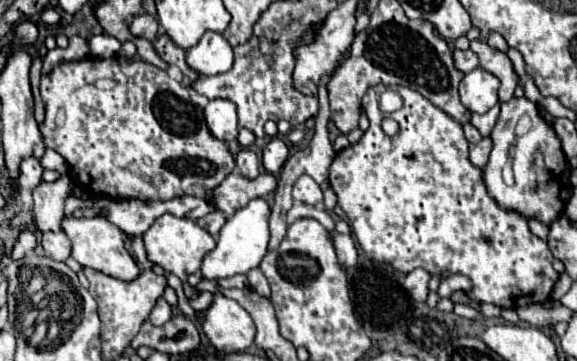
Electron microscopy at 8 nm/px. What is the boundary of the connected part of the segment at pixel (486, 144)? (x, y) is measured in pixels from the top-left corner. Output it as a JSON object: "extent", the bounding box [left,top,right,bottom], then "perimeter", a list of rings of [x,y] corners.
{"extent":[469,138,491,168],"perimeter":[[[483,138],[479,144],[473,144],[469,150],[469,160],[477,168],[485,168],[491,154],[491,138]]]}

